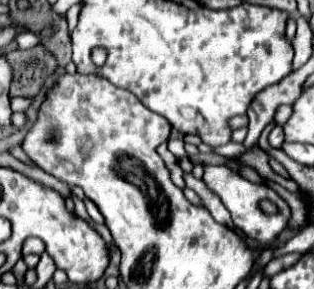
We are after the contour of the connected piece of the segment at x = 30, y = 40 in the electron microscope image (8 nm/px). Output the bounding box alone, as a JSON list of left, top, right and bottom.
[18,31,40,49]

